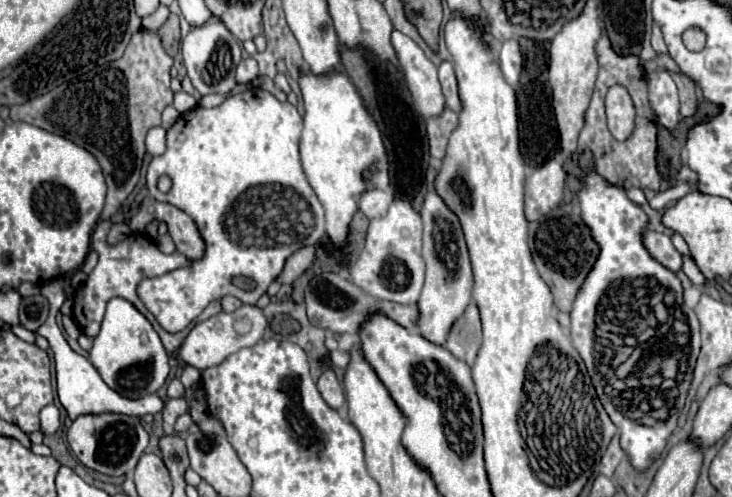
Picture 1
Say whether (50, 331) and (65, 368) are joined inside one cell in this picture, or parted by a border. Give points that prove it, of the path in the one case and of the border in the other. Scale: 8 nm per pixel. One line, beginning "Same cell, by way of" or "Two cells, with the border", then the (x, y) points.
Same cell, by way of (62, 350)

